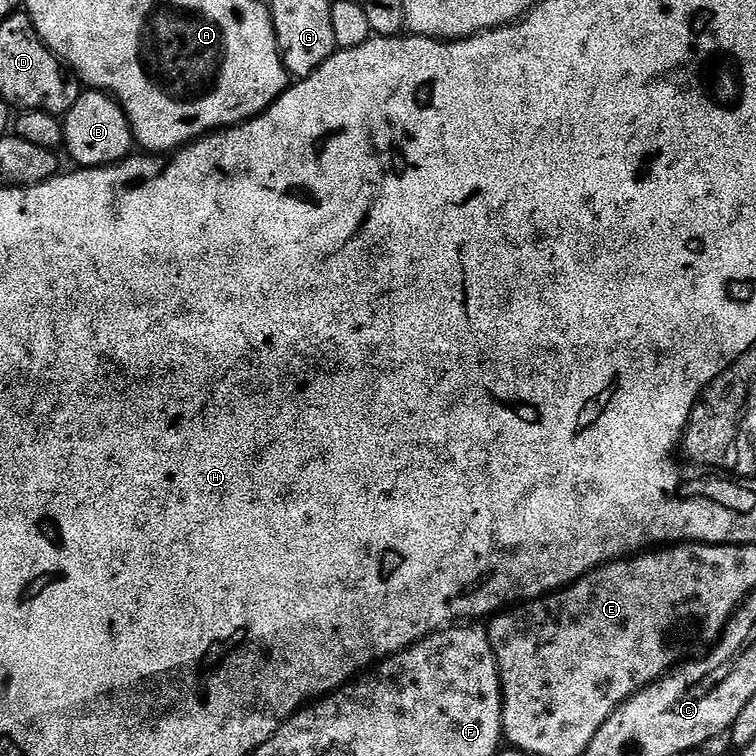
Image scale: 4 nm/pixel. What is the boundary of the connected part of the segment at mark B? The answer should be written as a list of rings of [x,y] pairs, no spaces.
[[[99,90],[81,91],[78,102],[63,117],[64,142],[72,155],[73,165],[80,168],[105,168],[107,164],[119,164],[134,152],[132,127],[126,118],[123,107],[114,97]]]

